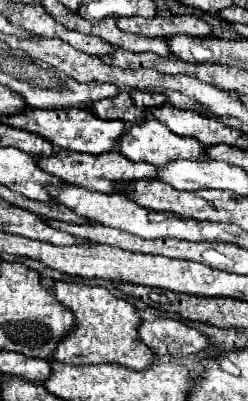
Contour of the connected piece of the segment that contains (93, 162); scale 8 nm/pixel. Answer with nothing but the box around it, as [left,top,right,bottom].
[39,149,157,193]

